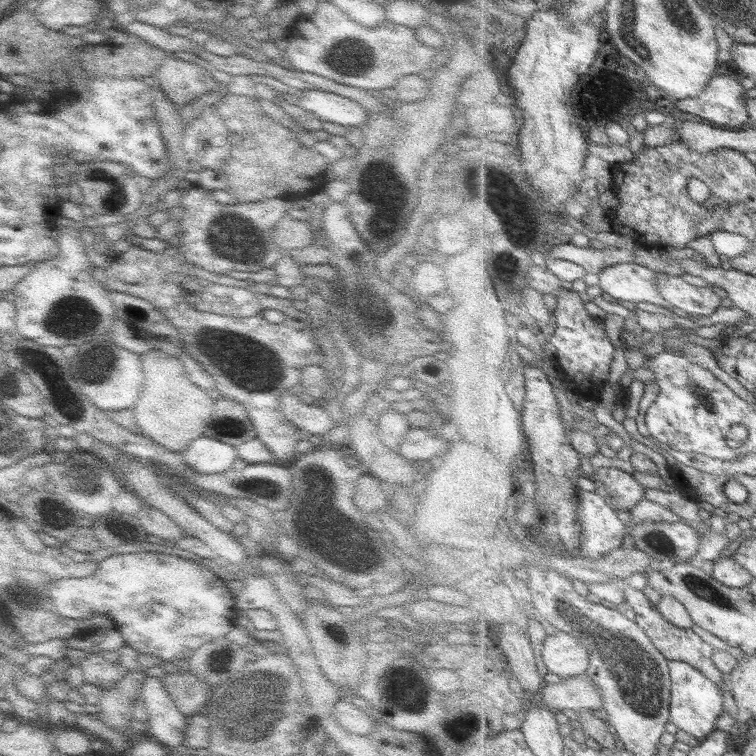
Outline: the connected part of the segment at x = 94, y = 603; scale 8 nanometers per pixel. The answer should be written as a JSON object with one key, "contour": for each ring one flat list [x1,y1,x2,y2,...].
{"contour":[[132,552,124,556,114,554,110,558,98,556,98,560,100,566,92,575,54,581,50,585,50,596,64,618,87,620,106,613,111,622,114,622,114,627,122,634,125,646,132,647,140,654,155,655,166,664,176,664,182,659,189,659,204,643,227,635,243,621,227,582,198,561,158,552]]}

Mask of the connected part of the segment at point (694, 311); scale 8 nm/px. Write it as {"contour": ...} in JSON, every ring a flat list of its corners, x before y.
{"contour":[[657,274,656,285,660,293,672,303,693,316,712,316,722,307,722,298,714,292,712,287,698,287,681,276]]}

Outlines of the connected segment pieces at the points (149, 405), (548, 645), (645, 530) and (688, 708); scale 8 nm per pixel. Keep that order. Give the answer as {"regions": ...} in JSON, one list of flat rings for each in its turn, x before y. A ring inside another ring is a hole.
{"regions":[[[150,350,146,354,140,354,140,357,146,382,136,408,132,409,136,414,138,427,153,442,167,450,183,454,196,438,204,435,204,430,215,412,215,396,208,396,202,388,186,378,180,358,161,350]],[[558,632,544,642,542,658,548,666,548,672,562,679,580,676,591,665,588,647,578,637,566,632]],[[644,521,633,530,636,546,650,553,663,566,674,562,693,562,702,546,701,532,684,522]],[[671,661,673,696,671,702,671,722,696,738,705,740,718,729,716,722,726,712,724,691,720,685,688,662]]]}

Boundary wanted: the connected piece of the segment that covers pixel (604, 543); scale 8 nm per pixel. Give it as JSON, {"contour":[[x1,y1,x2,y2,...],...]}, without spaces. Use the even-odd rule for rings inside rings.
{"contour":[[580,489,580,524,584,526,582,546,579,546,580,552,575,552,586,558,604,558,617,549,623,549,627,538,627,523,620,516,619,510,610,503,606,497,597,493,597,491,584,491]]}

